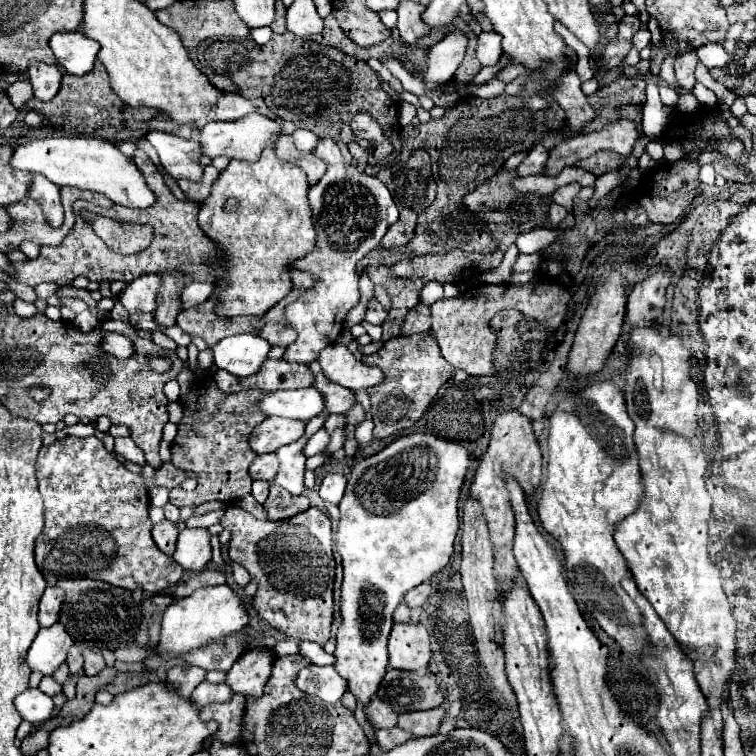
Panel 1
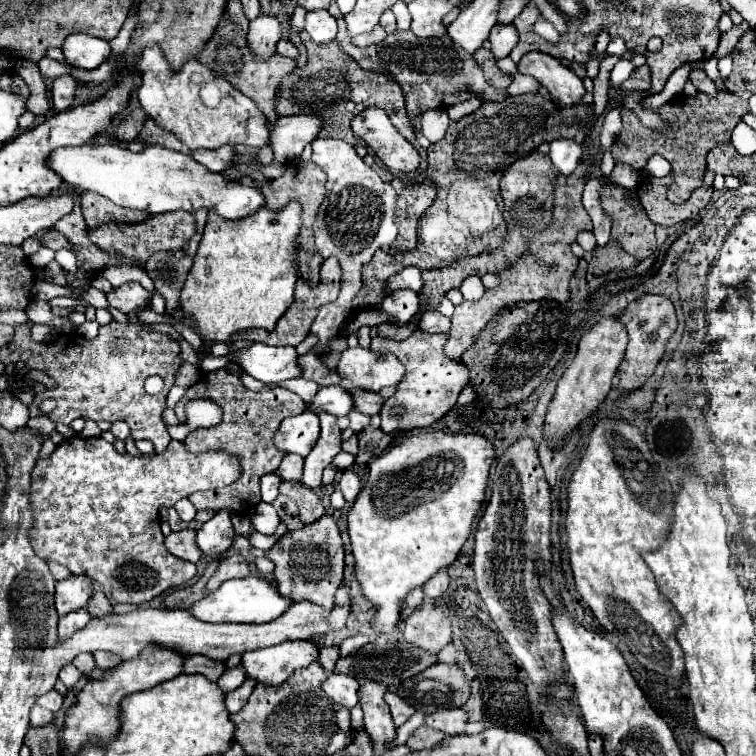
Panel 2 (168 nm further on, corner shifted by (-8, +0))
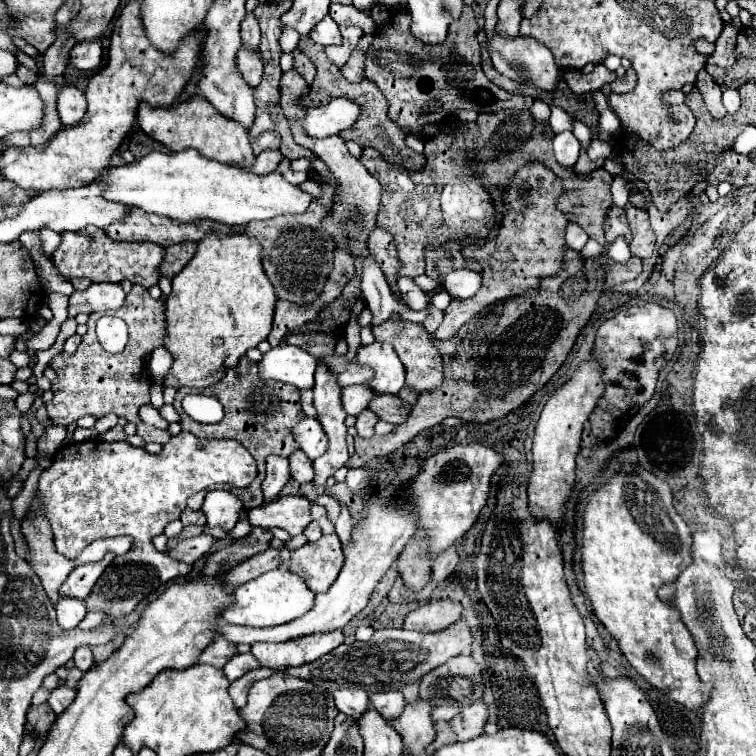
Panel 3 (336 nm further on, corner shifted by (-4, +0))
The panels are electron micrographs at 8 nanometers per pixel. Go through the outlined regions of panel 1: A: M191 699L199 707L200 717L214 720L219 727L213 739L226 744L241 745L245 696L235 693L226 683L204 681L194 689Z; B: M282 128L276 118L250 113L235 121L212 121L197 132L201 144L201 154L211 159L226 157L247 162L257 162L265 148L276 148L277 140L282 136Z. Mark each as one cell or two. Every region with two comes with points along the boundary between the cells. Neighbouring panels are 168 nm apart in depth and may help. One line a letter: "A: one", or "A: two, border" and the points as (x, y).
A: two, border (235, 693), (226, 701), (212, 702), (206, 705), (201, 711)
B: one

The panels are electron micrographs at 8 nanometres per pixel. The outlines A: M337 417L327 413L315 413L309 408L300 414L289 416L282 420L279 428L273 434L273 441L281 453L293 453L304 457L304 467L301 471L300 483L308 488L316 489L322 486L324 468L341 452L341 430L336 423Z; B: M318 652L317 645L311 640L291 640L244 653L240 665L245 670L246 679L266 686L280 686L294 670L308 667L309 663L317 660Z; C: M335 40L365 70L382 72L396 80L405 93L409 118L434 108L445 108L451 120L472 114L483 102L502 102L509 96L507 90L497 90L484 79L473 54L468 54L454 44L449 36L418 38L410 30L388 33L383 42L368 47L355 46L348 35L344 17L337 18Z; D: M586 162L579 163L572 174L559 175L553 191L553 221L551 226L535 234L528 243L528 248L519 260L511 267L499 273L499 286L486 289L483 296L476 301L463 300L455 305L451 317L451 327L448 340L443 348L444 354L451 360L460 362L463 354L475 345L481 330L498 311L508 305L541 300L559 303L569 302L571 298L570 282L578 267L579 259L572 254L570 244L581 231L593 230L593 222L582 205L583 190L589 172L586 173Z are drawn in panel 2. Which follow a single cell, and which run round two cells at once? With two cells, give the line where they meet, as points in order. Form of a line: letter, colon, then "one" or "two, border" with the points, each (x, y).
A: two, border (318, 413), (319, 434), (305, 457)
B: one
C: two, border (483, 101), (473, 95), (465, 100), (452, 103), (445, 108)
D: one

